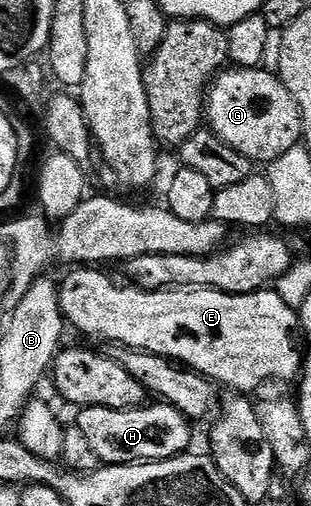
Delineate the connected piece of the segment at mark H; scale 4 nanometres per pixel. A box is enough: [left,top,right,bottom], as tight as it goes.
[76,400,192,466]

